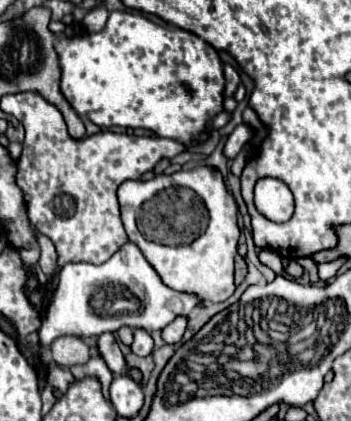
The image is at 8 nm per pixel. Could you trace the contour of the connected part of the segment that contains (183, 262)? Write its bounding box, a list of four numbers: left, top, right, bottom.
[117,167,239,303]

